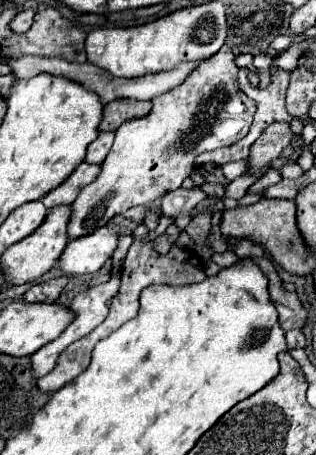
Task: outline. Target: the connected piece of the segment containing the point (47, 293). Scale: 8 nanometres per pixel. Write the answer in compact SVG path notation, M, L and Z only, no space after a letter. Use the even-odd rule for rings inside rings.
M60 277L60 279L48 279L48 281L38 281L38 283L34 283L22 295L22 299L26 303L38 303L38 301L40 303L54 303L60 297L64 285L66 285L64 277Z

